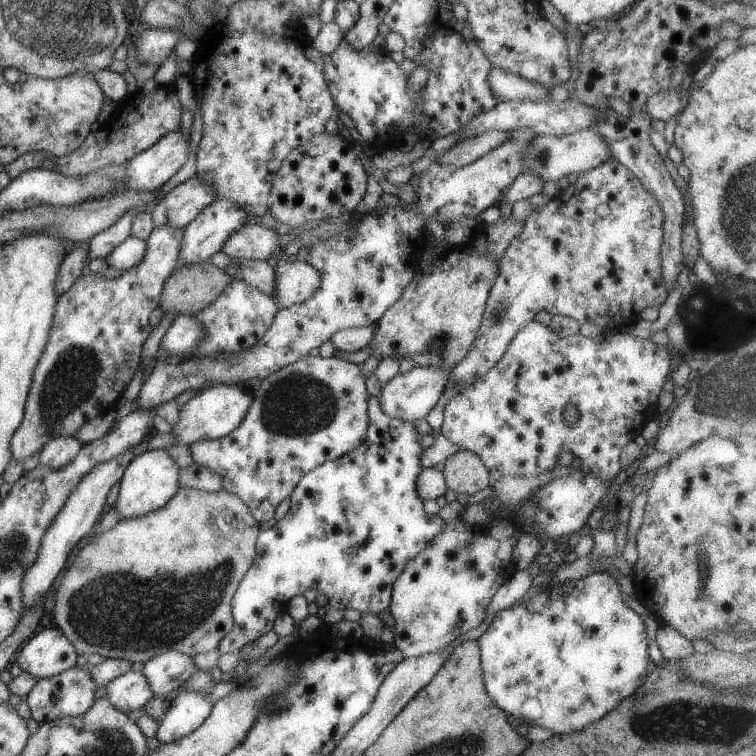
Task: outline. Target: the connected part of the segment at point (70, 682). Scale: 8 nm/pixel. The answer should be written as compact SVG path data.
M73 666L50 677L37 679L26 694L25 702L31 712L31 718L39 725L45 721L60 722L63 717L82 715L93 703L96 682L82 668Z

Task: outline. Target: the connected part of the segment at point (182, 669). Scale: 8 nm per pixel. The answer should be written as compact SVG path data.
M167 651L145 661L143 670L141 670L140 673L146 678L147 684L153 695L171 697L182 688L187 678L196 670L197 668L194 665L193 659L189 655Z

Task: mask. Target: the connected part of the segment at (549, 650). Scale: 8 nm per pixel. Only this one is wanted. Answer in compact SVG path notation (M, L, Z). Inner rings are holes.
M593 571L577 580L551 585L548 589L537 593L533 598L529 597L520 603L515 602L512 606L497 611L492 617L489 627L476 641L480 650L483 686L487 694L493 699L494 704L508 715L519 718L529 727L547 729L553 734L568 735L580 731L584 726L599 720L604 714L615 708L618 702L621 702L639 688L644 680L642 677L645 668L651 661L647 652L647 640L642 617L628 607L627 599L619 591L616 580L611 575L607 575L605 571Z

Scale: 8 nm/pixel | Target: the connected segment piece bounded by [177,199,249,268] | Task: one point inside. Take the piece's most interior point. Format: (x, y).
(203, 236)

